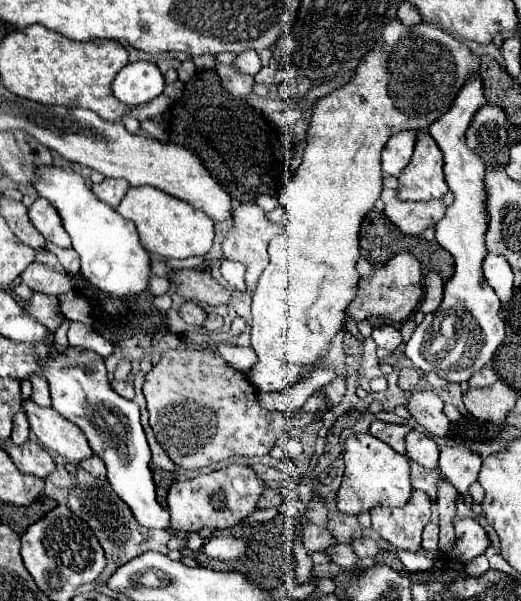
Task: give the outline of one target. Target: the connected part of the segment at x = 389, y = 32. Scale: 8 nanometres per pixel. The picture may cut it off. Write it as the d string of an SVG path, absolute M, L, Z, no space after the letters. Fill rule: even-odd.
M395 18L385 26L381 42L363 56L353 78L317 100L311 110L303 162L291 182L279 190L278 202L287 206L285 234L271 240L271 262L263 270L253 294L251 346L257 352L259 362L251 368L249 380L259 392L277 392L287 384L297 382L299 372L313 366L315 360L321 360L329 340L343 328L343 310L355 298L359 282L359 274L355 270L355 262L361 256L359 224L375 206L383 190L381 150L387 144L387 138L401 130L427 128L451 108L461 86L477 72L479 58L451 34L429 22L405 26Z

